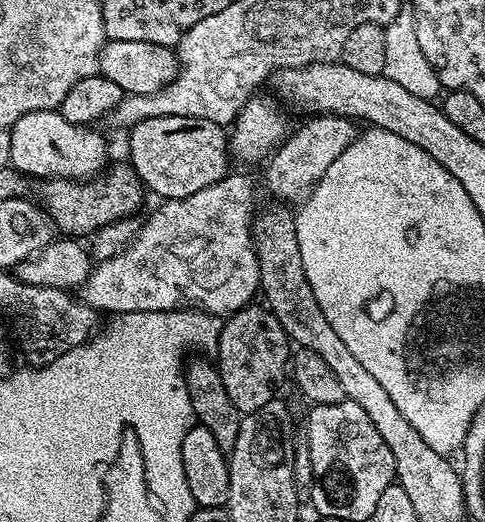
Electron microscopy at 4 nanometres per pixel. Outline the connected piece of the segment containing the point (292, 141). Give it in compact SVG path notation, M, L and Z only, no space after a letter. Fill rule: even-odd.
M317 114L306 119L304 126L299 126L290 131L284 138L278 150L272 153L267 166L267 190L276 194L284 203L302 203L303 199L311 193L311 190L319 182L321 176L353 144L357 137L356 123L350 118L342 118L336 114Z

